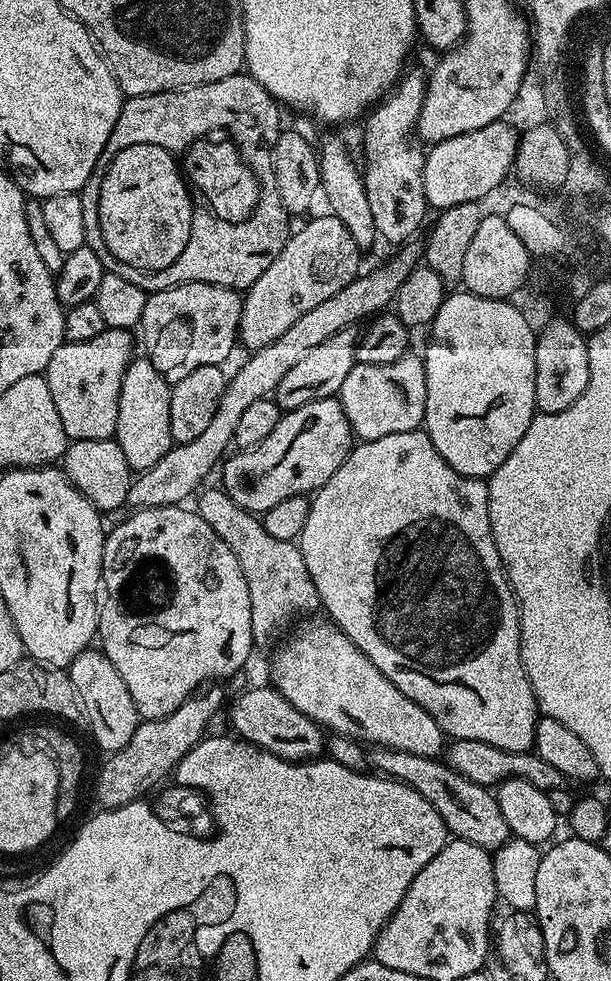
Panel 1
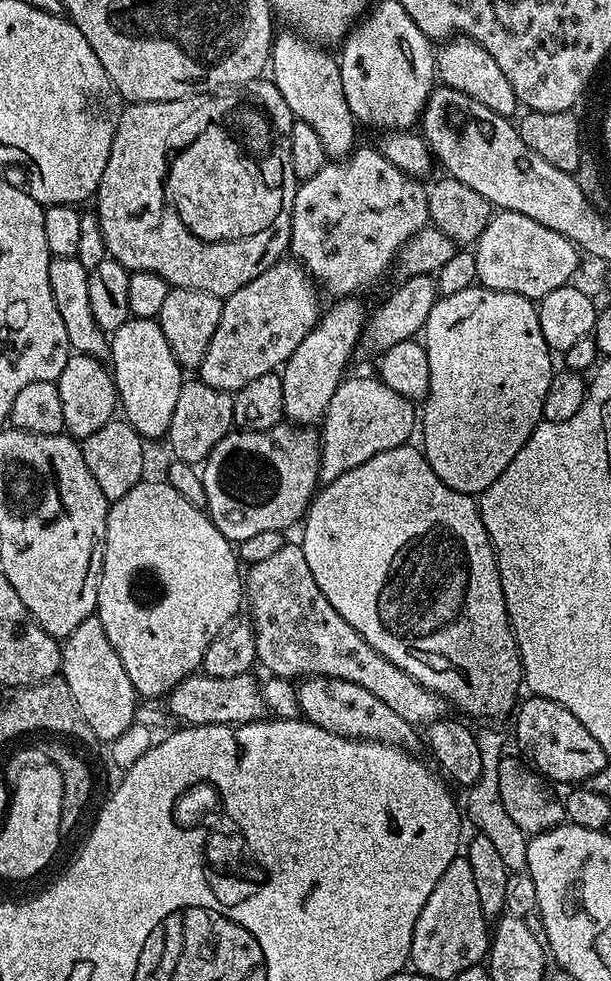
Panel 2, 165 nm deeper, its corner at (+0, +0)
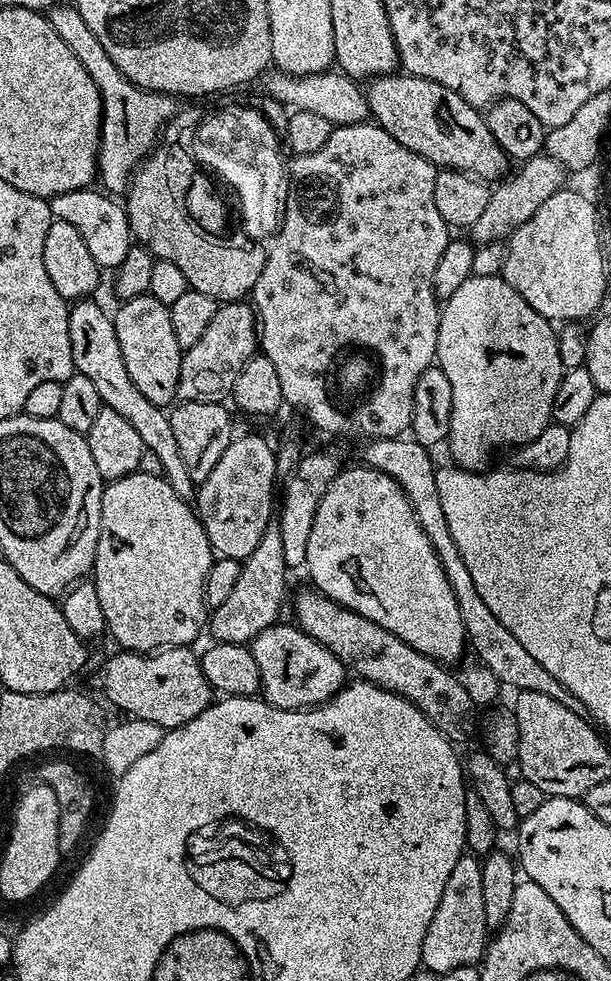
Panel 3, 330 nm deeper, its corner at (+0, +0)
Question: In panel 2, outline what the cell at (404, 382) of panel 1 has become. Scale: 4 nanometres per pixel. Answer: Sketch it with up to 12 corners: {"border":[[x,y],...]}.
{"border":[[341,380],[318,432],[324,484],[413,439],[418,408]]}

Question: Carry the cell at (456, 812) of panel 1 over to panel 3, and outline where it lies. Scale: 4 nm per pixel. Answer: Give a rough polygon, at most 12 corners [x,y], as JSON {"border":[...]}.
{"border":[[277,622],[252,639],[263,699],[287,712],[346,683],[339,658]]}

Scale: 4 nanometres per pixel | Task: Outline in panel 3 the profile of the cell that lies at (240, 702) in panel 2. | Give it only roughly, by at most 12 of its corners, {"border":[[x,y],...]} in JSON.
{"border":[[188,646],[117,651],[100,688],[165,730],[214,700]]}

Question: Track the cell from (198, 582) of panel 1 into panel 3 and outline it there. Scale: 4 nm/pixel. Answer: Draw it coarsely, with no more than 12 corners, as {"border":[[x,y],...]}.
{"border":[[163,476],[105,483],[107,635],[151,654],[206,624],[204,524]]}

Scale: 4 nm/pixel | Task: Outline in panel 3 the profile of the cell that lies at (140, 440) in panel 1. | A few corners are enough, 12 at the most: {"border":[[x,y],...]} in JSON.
{"border":[[169,305],[114,312],[122,362],[150,402],[177,399],[182,349]]}

